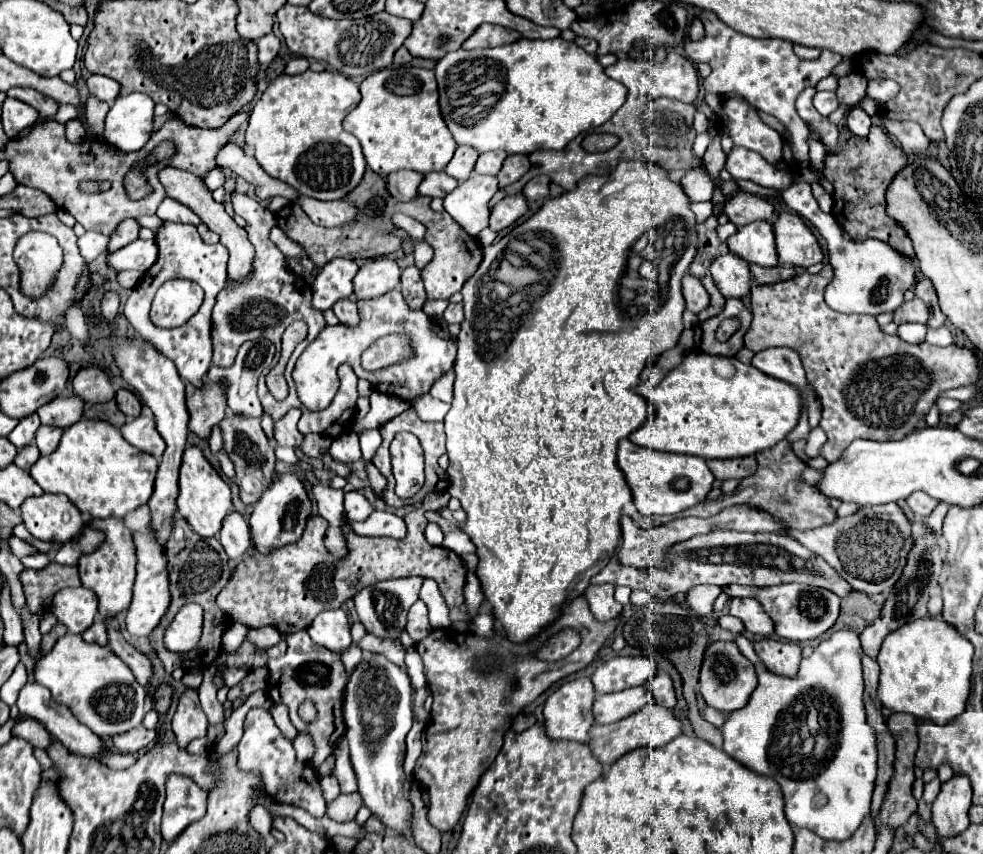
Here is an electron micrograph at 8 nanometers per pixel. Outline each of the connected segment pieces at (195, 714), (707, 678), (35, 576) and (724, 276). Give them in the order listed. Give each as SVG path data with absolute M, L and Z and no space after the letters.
M187 688L177 704L177 710L173 714L173 732L177 736L177 744L185 748L193 738L201 738L207 734L207 716L201 710L197 690Z
M711 642L703 656L701 676L699 676L699 692L705 698L705 702L725 714L739 710L745 706L757 686L757 674L755 666L739 652L739 648L733 642Z
M49 562L43 570L25 568L21 572L21 582L25 588L29 610L41 614L51 608L55 592L67 586L79 586L79 572L75 566L63 566L57 562Z
M725 254L721 258L715 258L709 270L715 280L715 286L725 298L743 298L751 292L753 280L751 280L749 264L743 258Z

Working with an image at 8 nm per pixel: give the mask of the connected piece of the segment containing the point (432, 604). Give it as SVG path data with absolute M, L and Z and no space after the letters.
M424 579L423 588L421 588L421 600L429 608L431 626L435 626L435 628L449 628L451 626L449 606L441 595L438 584L433 579Z

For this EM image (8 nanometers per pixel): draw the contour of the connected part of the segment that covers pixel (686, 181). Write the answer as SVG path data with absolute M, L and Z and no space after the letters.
M701 164L693 170L689 170L689 174L681 180L681 186L693 202L703 202L703 200L711 200L715 184L713 184L711 174L707 172L705 164Z

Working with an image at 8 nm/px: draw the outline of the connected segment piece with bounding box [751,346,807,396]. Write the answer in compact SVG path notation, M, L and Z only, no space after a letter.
M787 346L767 348L767 350L757 352L751 362L755 368L759 368L761 372L765 372L769 376L775 376L789 384L797 384L797 388L805 396L807 378L805 378L805 370L801 366L799 354L795 350L789 350Z

